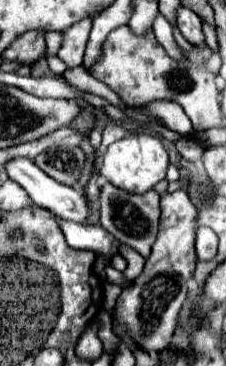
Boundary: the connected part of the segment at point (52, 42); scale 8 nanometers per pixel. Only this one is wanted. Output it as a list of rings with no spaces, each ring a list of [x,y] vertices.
[[[46,32],[45,39],[46,54],[57,55],[57,52],[61,47],[61,42],[63,42],[63,35],[60,32]]]

